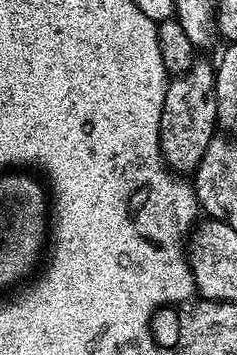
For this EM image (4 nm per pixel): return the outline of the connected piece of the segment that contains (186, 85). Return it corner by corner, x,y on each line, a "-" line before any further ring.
195,60
187,72
176,75
166,85
161,113
161,155
165,157
165,165
182,176
196,171
203,152
207,152
207,144
218,133
216,83
214,63

